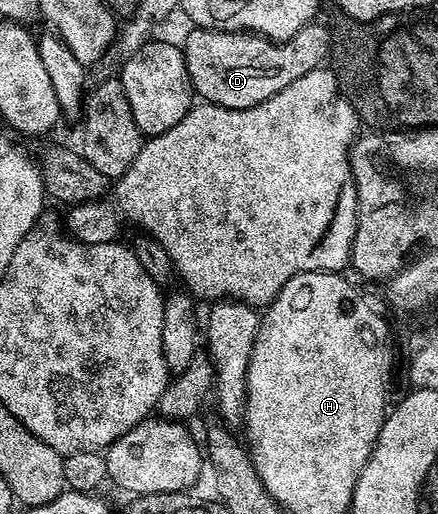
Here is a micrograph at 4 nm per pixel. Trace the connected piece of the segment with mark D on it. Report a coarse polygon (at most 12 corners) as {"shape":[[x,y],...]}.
{"shape":[[191,28],[195,94],[256,107],[327,60],[332,33],[279,41]]}

